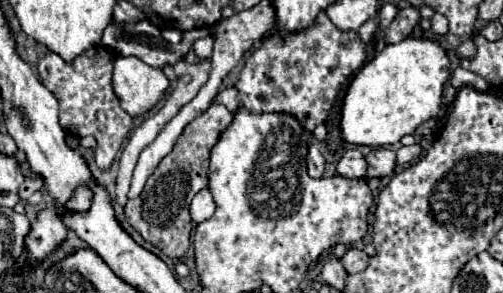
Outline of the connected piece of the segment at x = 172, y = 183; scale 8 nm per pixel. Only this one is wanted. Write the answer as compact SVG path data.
M211 104L201 116L185 126L173 150L159 162L155 172L149 176L143 192L135 200L127 200L125 204L125 214L129 216L131 226L169 258L181 258L189 250L189 236L193 228L189 204L199 190L207 188L209 152L219 140L221 132L231 124L231 120L233 114L225 106Z

